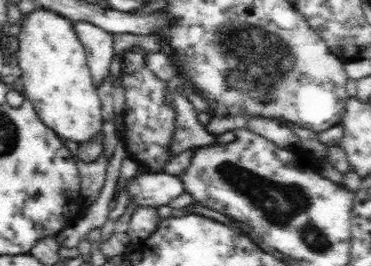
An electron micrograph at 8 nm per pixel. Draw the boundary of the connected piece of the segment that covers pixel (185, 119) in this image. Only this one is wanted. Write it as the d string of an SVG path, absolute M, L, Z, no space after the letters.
M180 92L173 93L174 110L176 110L176 119L174 119L174 136L170 141L170 154L177 156L186 149L192 147L208 146L212 141L213 135L210 134L203 124L198 120L196 108L190 104L186 96Z

